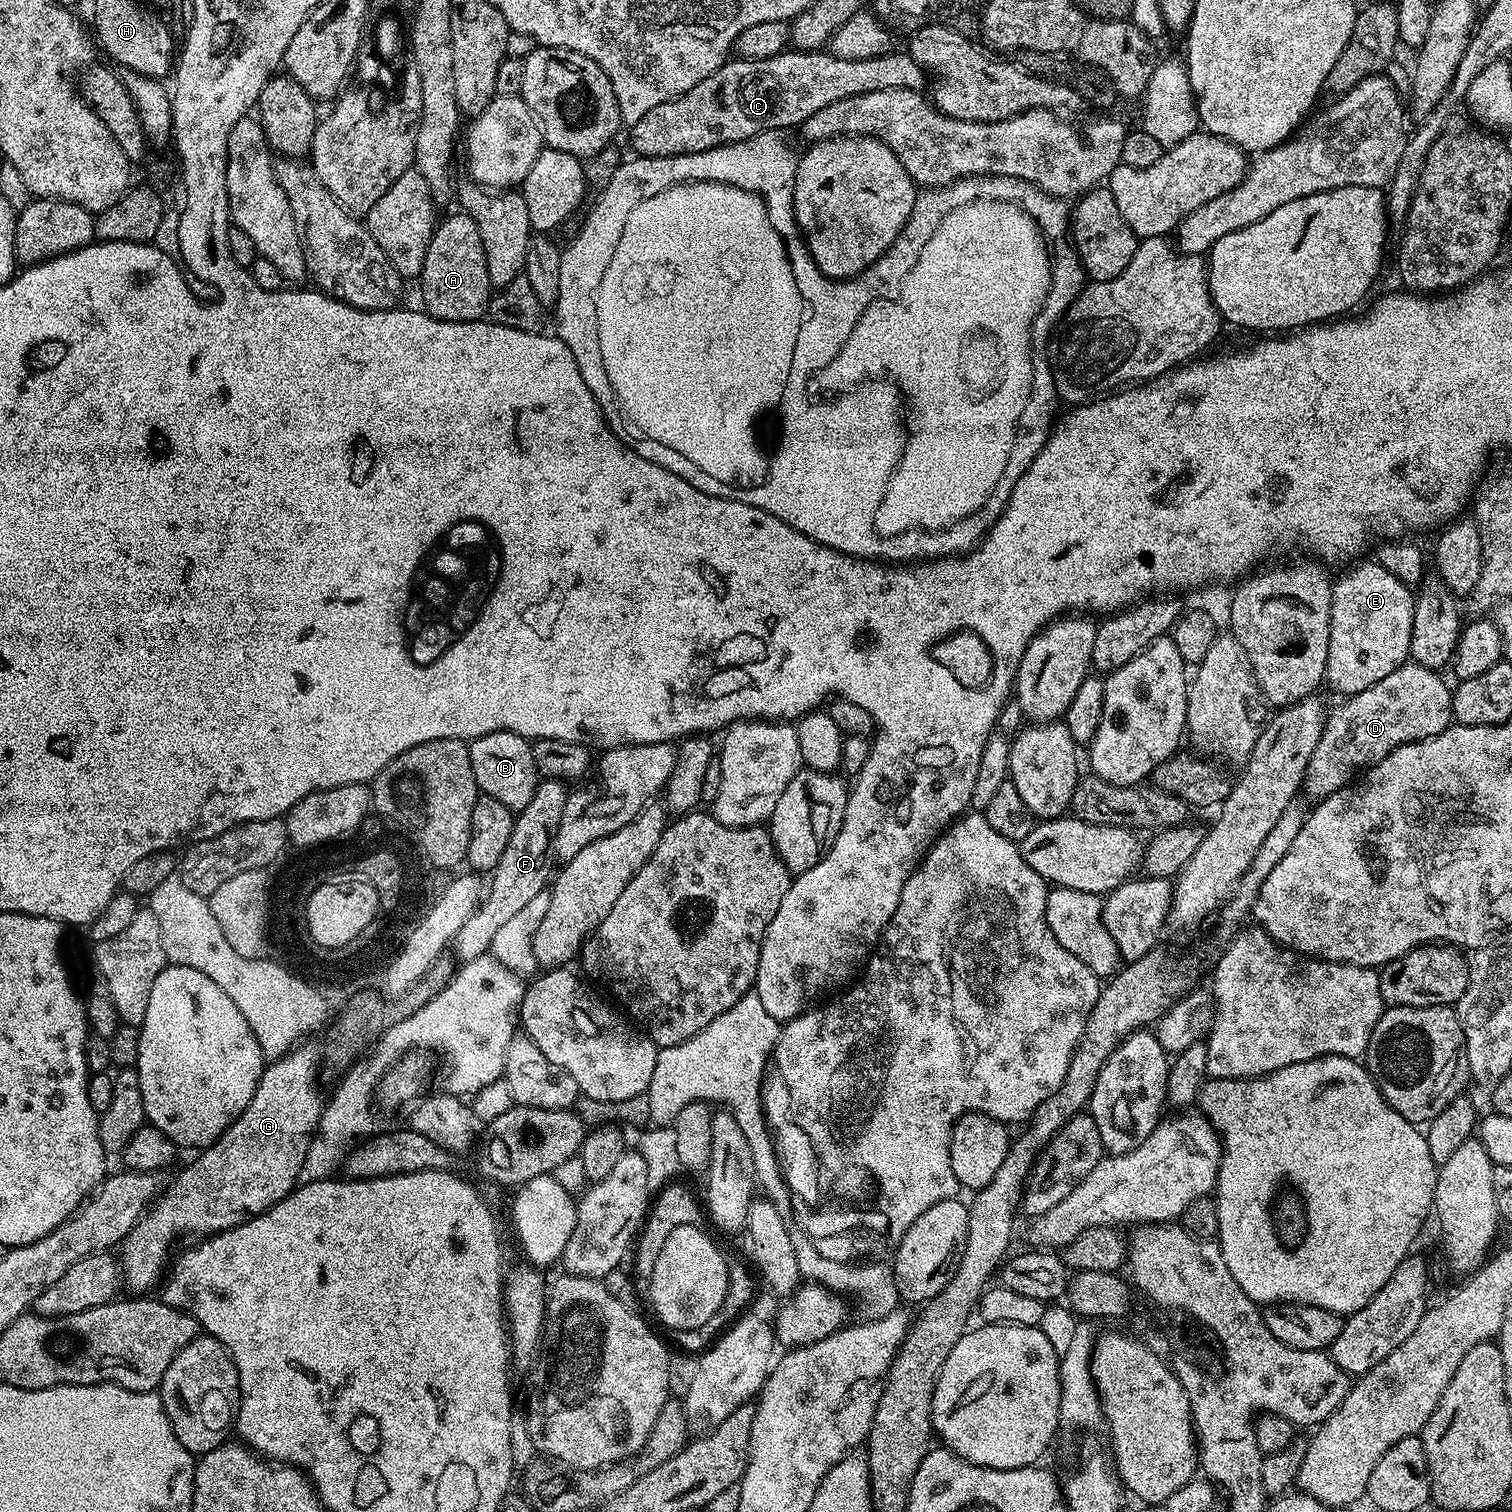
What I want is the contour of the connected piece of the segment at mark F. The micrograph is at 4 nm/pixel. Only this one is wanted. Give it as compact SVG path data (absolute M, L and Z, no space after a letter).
M541 779L534 790L534 798L522 811L515 813L514 830L510 830L510 843L506 846L498 866L492 869L486 891L470 918L462 922L454 941L456 956L460 962L478 958L487 953L494 942L494 934L519 914L536 895L549 887L554 876L552 868L552 839L559 834L562 825L562 810L570 788L562 780Z

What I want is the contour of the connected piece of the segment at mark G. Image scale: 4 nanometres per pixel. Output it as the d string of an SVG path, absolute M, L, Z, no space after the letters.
M304 1042L299 1046L292 1049L280 1060L271 1061L265 1067L262 1078L258 1082L258 1090L254 1094L254 1098L250 1098L250 1106L246 1106L246 1110L242 1110L242 1114L238 1114L238 1118L225 1130L225 1132L220 1135L215 1142L208 1145L207 1148L203 1149L199 1153L200 1156L197 1158L193 1164L188 1164L176 1177L172 1180L172 1185L165 1187L161 1191L160 1195L157 1196L156 1200L153 1202L152 1207L140 1217L135 1226L130 1230L127 1237L124 1239L124 1243L119 1245L118 1248L118 1263L122 1273L122 1284L125 1289L129 1288L129 1293L132 1294L144 1294L147 1288L152 1288L161 1283L162 1277L166 1272L166 1265L169 1263L168 1260L168 1247L175 1242L176 1236L180 1236L183 1232L189 1232L190 1235L196 1236L195 1238L207 1238L217 1232L225 1232L230 1230L234 1226L239 1224L245 1224L247 1220L254 1219L258 1214L262 1214L267 1210L267 1208L273 1208L276 1203L282 1198L286 1198L292 1189L297 1187L296 1179L298 1178L298 1172L302 1167L302 1160L306 1156L311 1140L317 1133L317 1128L319 1126L320 1115L322 1115L325 1107L325 1097L320 1097L320 1088L316 1085L316 1071L320 1068L320 1060L322 1064L322 1052L319 1052L314 1045L308 1044L312 1042Z

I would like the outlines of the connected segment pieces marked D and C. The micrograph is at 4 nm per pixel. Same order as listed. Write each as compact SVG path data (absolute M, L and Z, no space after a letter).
M1409 662L1386 674L1382 682L1374 682L1370 690L1341 699L1341 704L1327 713L1322 738L1318 738L1314 754L1310 754L1303 795L1323 798L1339 788L1347 788L1357 773L1382 762L1386 754L1398 750L1398 746L1429 740L1442 734L1442 730L1451 728L1454 723L1453 689L1450 684L1448 688L1447 682L1440 676L1443 675L1435 668Z
M785 50L774 58L761 60L741 60L729 58L724 65L710 78L702 78L698 86L690 86L686 94L674 98L670 102L662 102L654 106L654 110L642 114L638 122L630 125L632 132L628 140L632 143L632 152L637 156L673 156L674 154L698 154L698 150L710 150L714 146L733 144L749 140L762 131L776 129L789 130L802 126L810 114L818 114L822 106L830 106L830 102L838 102L842 98L851 98L862 92L874 90L902 90L903 88L923 89L926 84L924 67L909 54L907 50L891 50L880 57L851 60L840 58L828 50L806 52L803 50Z

